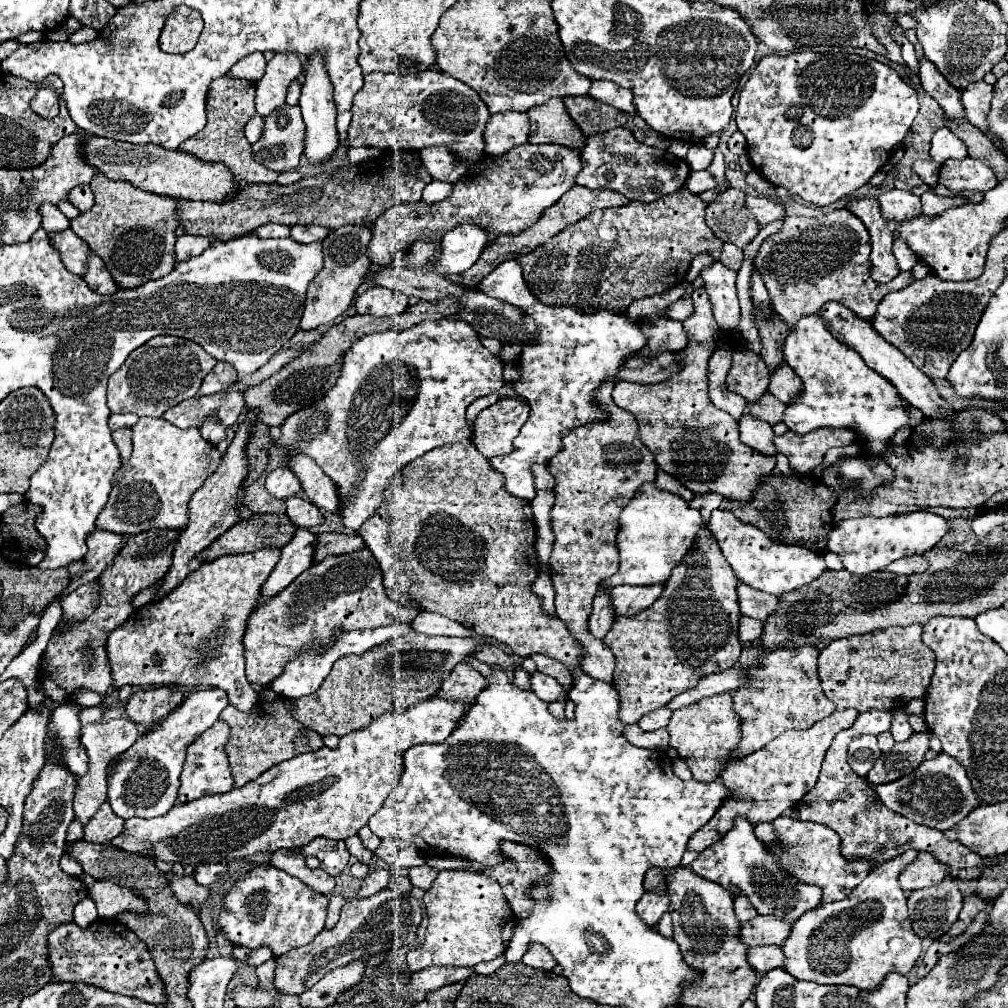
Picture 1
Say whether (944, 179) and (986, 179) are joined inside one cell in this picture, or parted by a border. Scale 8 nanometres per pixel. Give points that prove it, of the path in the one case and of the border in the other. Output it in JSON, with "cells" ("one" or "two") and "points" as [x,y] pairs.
{"cells":"one","points":[[971,183]]}

